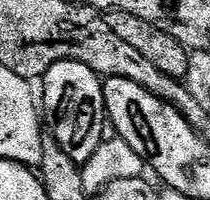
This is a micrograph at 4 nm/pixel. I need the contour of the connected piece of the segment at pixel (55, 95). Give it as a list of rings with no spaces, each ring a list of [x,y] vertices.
[[[68,59],[51,65],[51,69],[43,77],[44,83],[43,115],[47,120],[48,130],[55,137],[55,141],[59,141],[63,153],[67,153],[67,157],[71,157],[71,161],[75,161],[78,165],[91,161],[91,153],[95,153],[95,149],[99,149],[101,144],[102,122],[106,117],[105,89],[102,76],[94,73],[88,65],[79,60]]]

